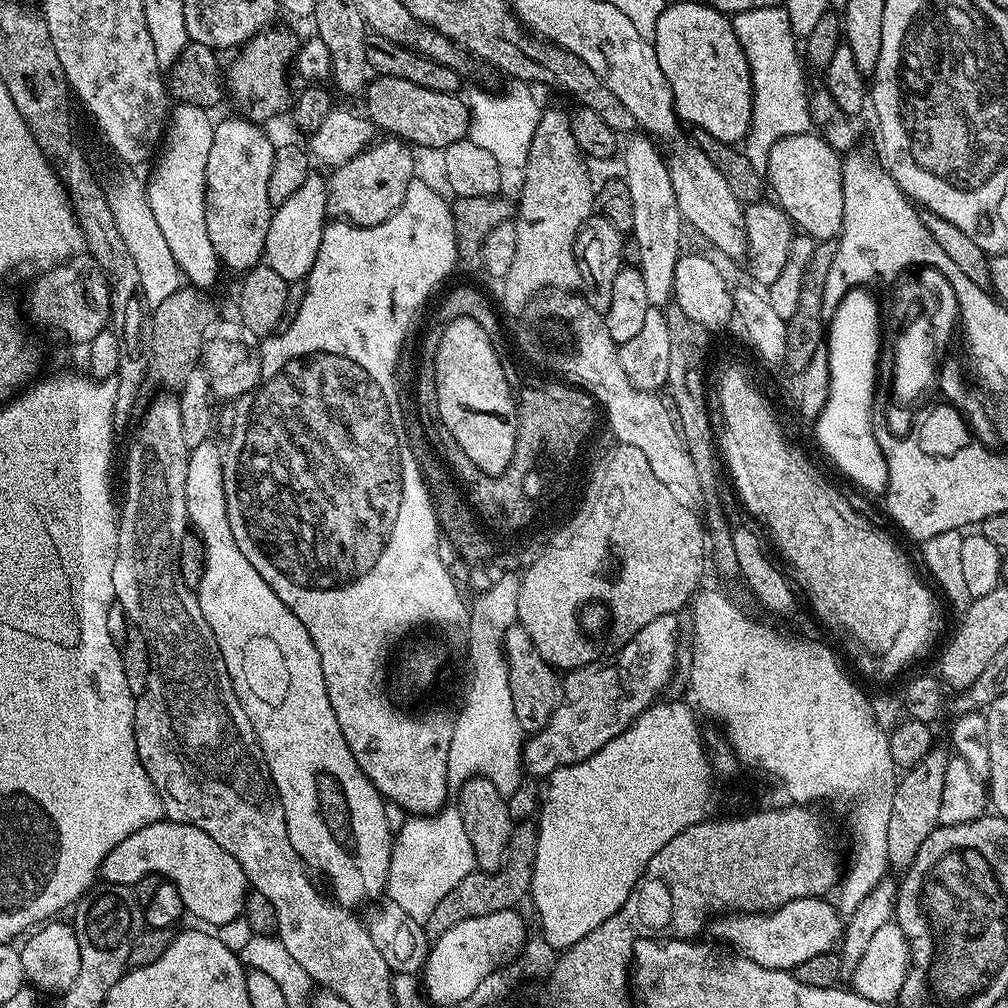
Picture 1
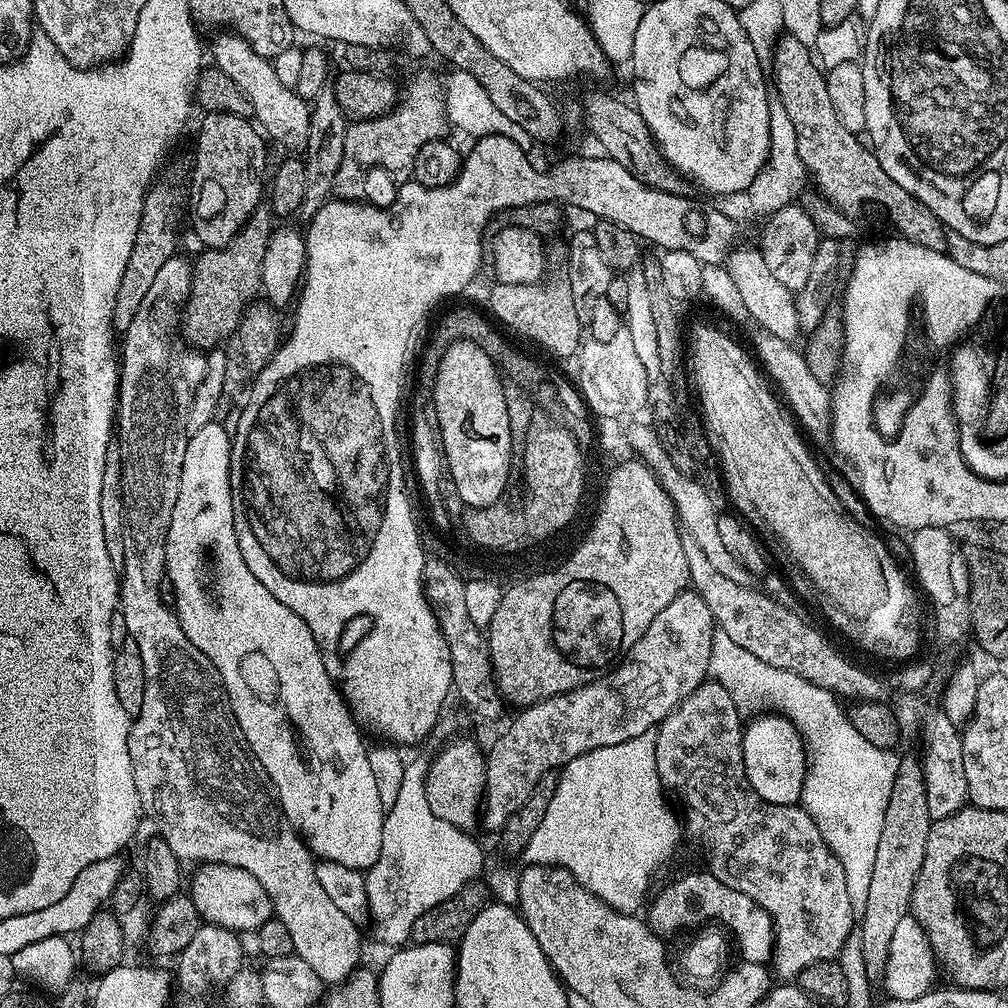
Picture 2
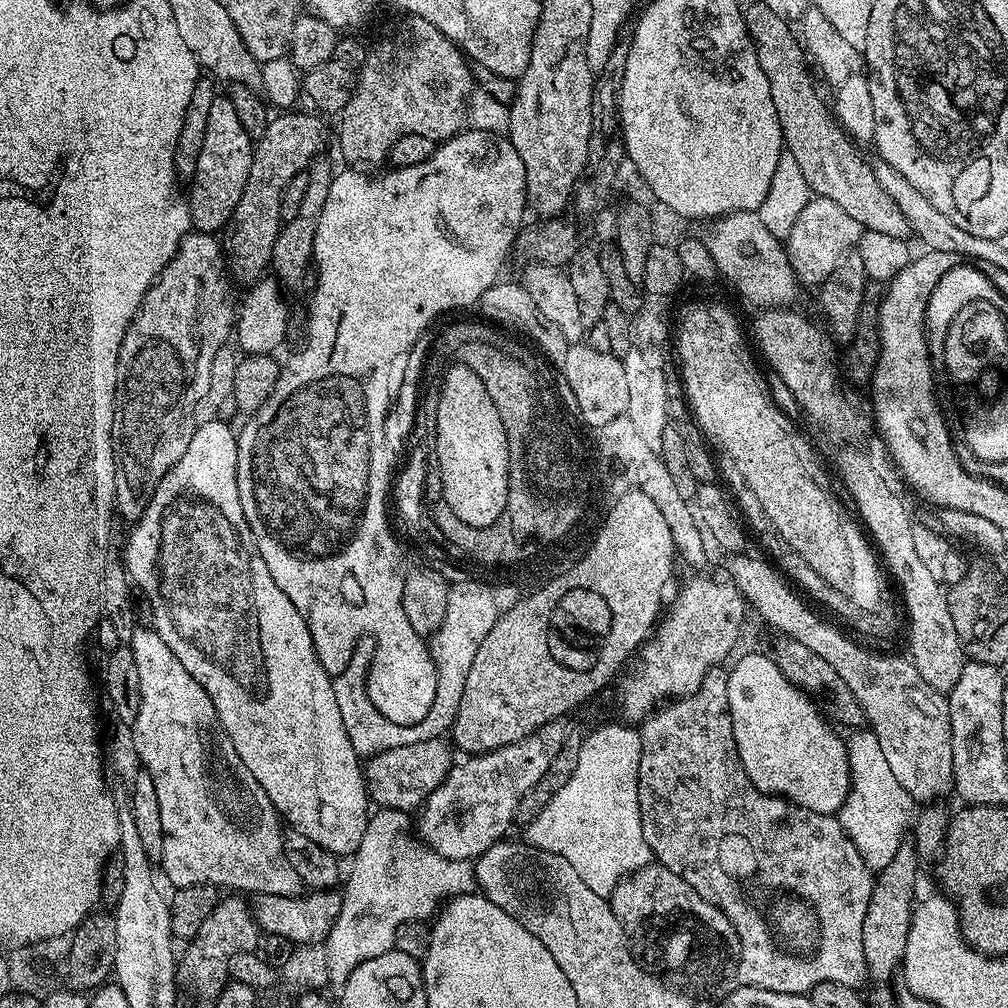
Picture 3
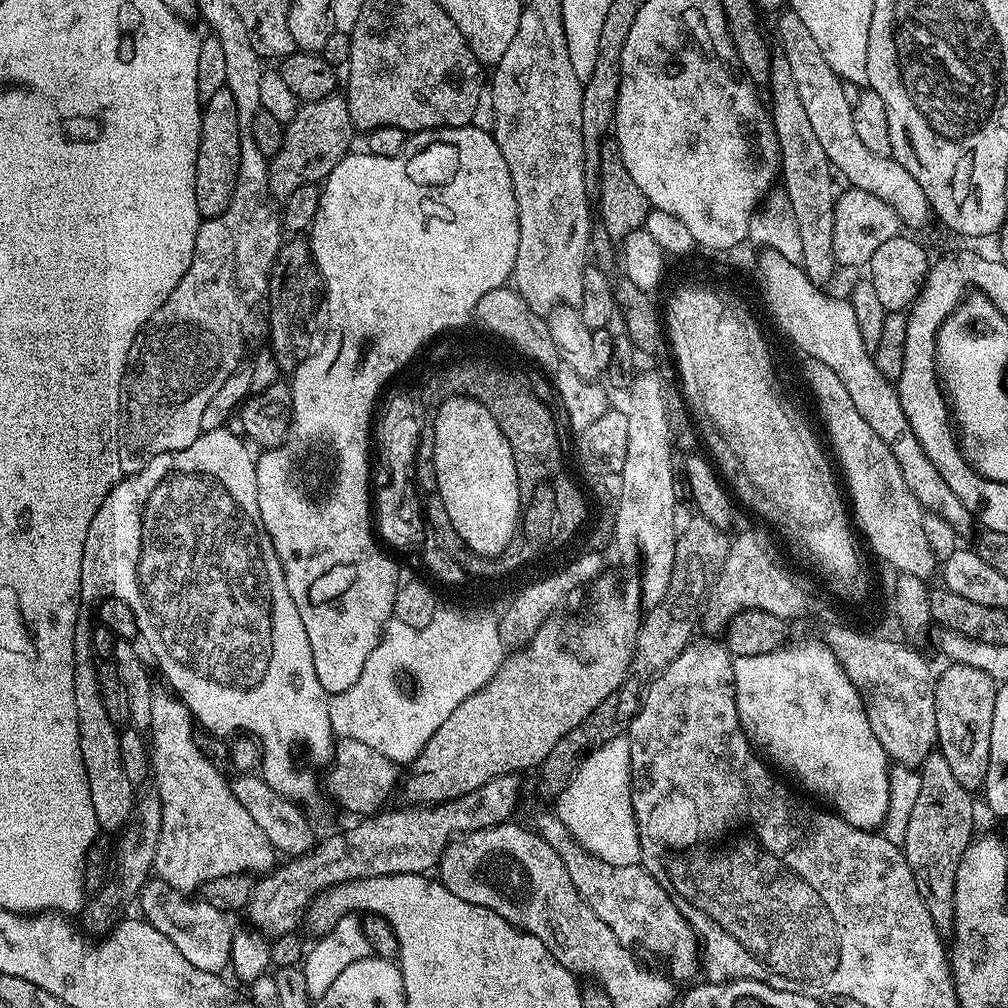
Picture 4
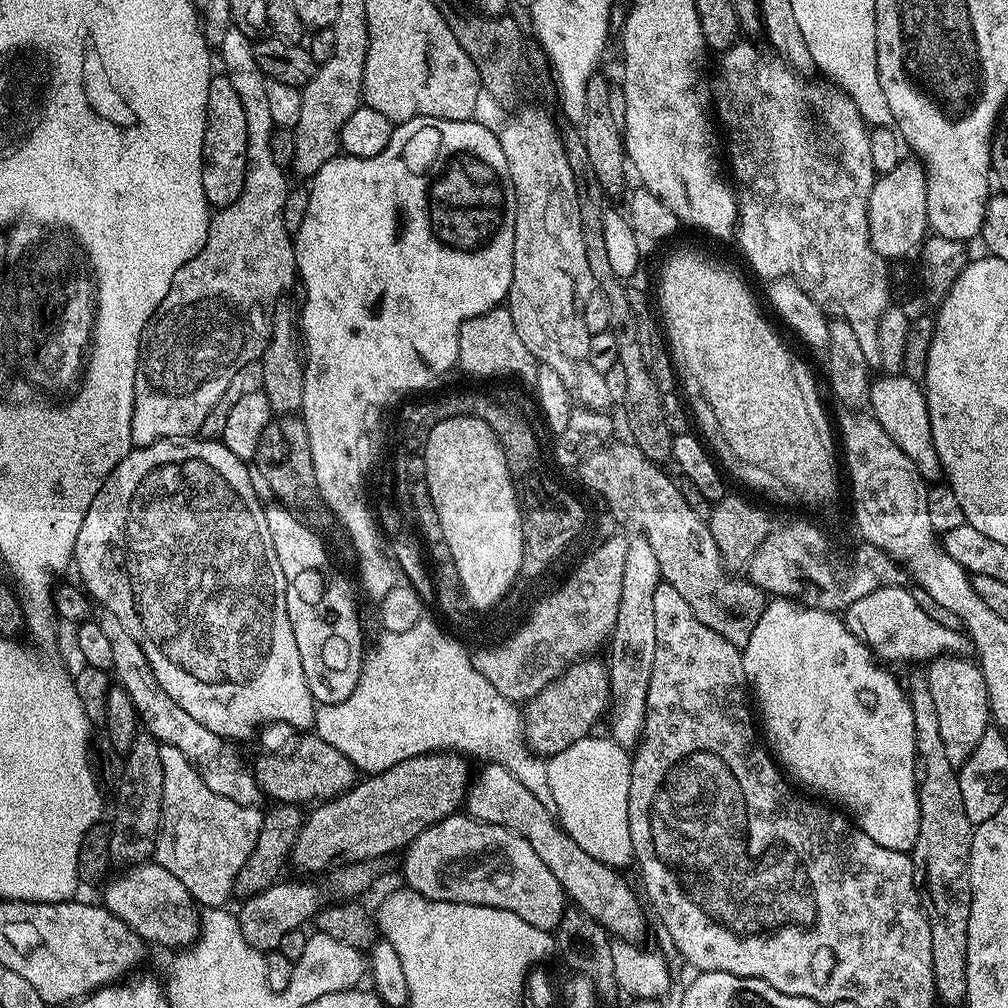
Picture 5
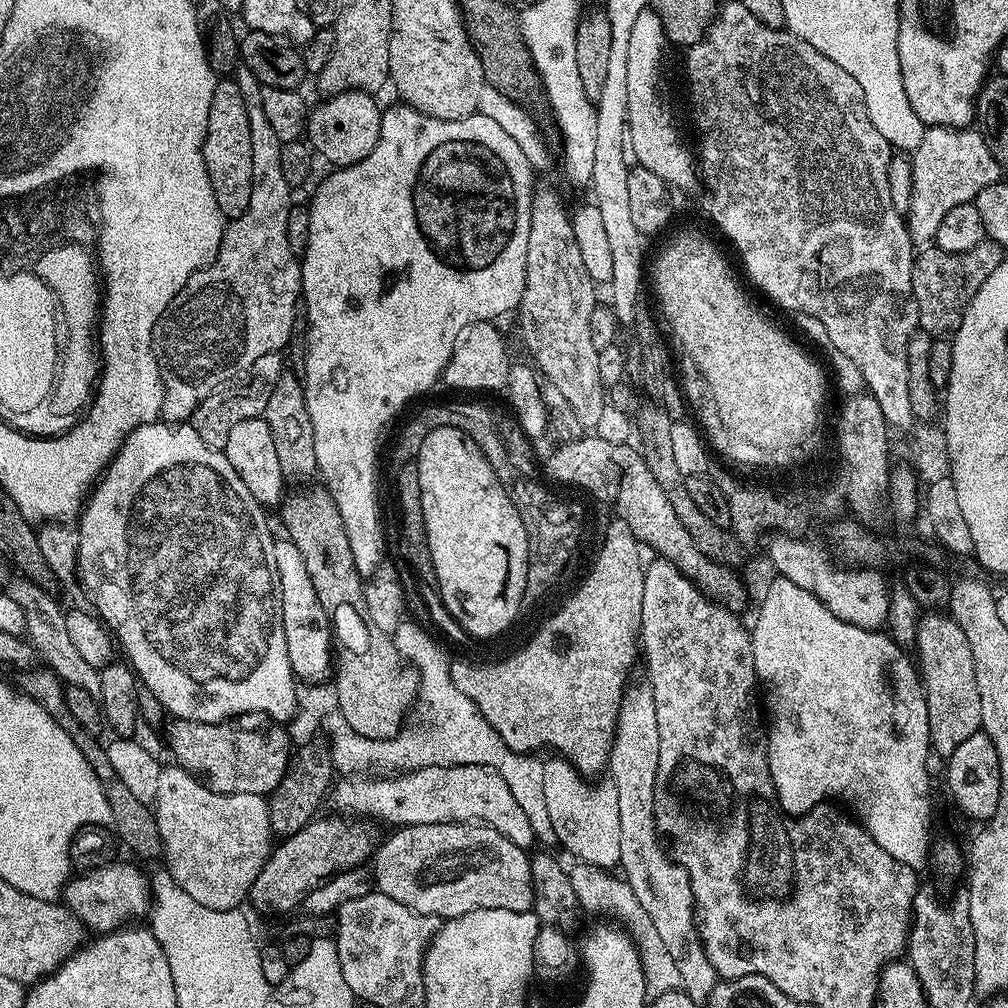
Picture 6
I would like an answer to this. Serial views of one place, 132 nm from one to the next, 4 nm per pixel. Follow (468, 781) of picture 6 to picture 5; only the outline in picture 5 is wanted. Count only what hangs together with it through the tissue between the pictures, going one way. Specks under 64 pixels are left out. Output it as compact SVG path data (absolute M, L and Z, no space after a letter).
M489 763L481 768L484 769L480 777L471 781L466 793L467 815L474 820L508 828L526 838L542 862L551 866L554 878L565 885L567 897L571 901L573 898L573 903L582 912L597 920L611 935L622 940L637 941L644 924L638 900L627 880L622 877L624 875L582 850L582 846L578 846L578 842L560 827L553 811L534 798L534 794L530 794L530 790L526 790L526 786L522 786L514 774L510 774L510 770L500 764Z

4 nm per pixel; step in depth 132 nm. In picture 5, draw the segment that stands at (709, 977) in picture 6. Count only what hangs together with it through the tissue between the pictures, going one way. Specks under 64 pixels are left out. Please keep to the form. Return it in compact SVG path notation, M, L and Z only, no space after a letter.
M647 546L629 547L622 570L622 592L618 602L618 618L610 637L612 653L606 659L610 710L612 712L611 739L618 744L635 746L640 743L646 712L646 690L650 686L650 674L654 670L654 590L662 583L658 570L658 558Z

